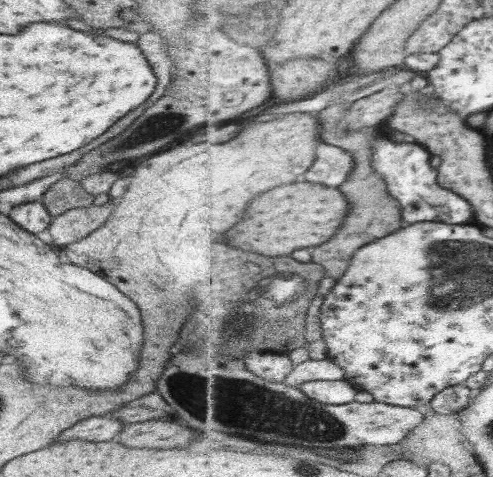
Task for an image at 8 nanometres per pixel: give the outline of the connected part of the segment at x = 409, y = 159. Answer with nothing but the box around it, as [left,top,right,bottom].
[373,130,474,224]

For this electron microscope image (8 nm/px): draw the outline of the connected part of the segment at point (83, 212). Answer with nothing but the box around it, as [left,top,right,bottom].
[48,199,117,249]

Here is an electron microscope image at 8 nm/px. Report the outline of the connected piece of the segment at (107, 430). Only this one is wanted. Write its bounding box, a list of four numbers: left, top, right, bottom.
[58,415,122,442]

